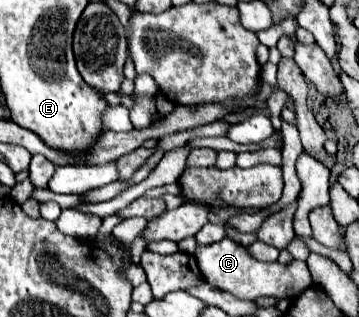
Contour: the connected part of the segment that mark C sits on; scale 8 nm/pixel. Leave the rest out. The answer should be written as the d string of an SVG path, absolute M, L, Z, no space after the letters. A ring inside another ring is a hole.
M222 239L218 243L198 247L194 257L198 261L198 267L200 267L206 283L210 283L212 287L222 289L242 301L254 301L258 297L292 299L292 295L296 295L312 285L312 277L310 277L306 261L294 259L288 265L282 265L278 261L264 263L264 261L258 261L256 257L252 257L244 245L234 243L230 239Z

